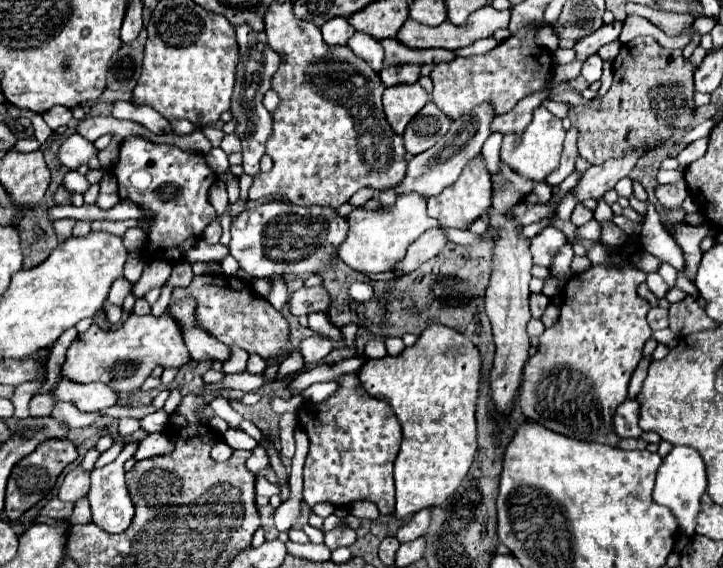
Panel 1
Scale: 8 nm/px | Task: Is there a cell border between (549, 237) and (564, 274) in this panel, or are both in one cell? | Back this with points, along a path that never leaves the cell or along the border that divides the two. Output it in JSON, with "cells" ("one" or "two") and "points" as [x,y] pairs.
{"cells":"two","points":[[549,269],[550,264],[552,264],[552,262],[554,261],[554,256],[561,250],[562,246],[565,246],[568,243]]}

